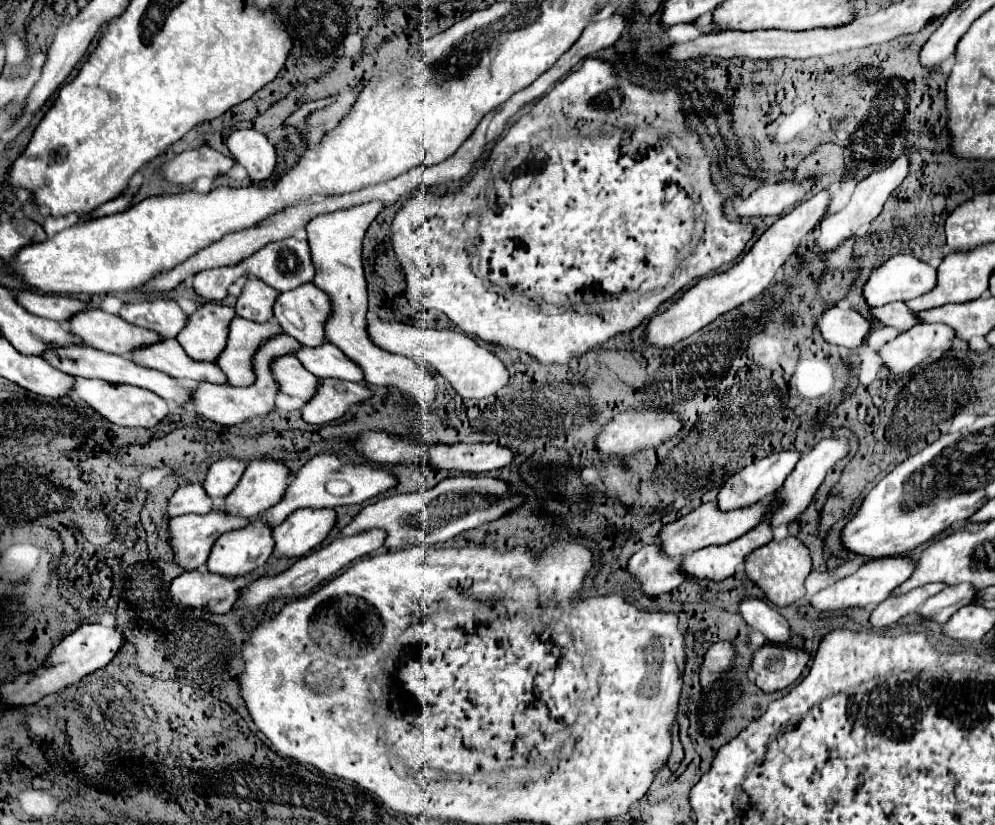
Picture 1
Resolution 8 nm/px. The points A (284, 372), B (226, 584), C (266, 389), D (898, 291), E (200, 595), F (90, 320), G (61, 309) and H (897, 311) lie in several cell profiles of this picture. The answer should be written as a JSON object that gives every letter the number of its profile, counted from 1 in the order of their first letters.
{"A":1,"B":2,"C":3,"D":4,"E":2,"F":5,"G":6,"H":7}

